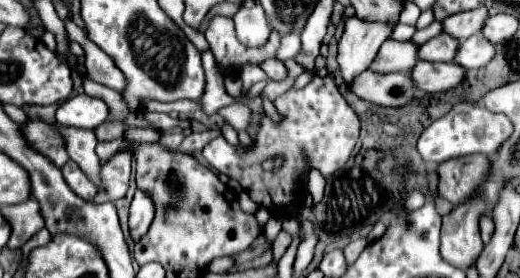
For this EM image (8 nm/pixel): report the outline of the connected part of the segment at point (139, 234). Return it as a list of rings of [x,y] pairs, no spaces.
[[[137,190],[129,208],[129,232],[133,242],[139,242],[147,234],[151,220],[153,220],[153,202],[145,192]]]

